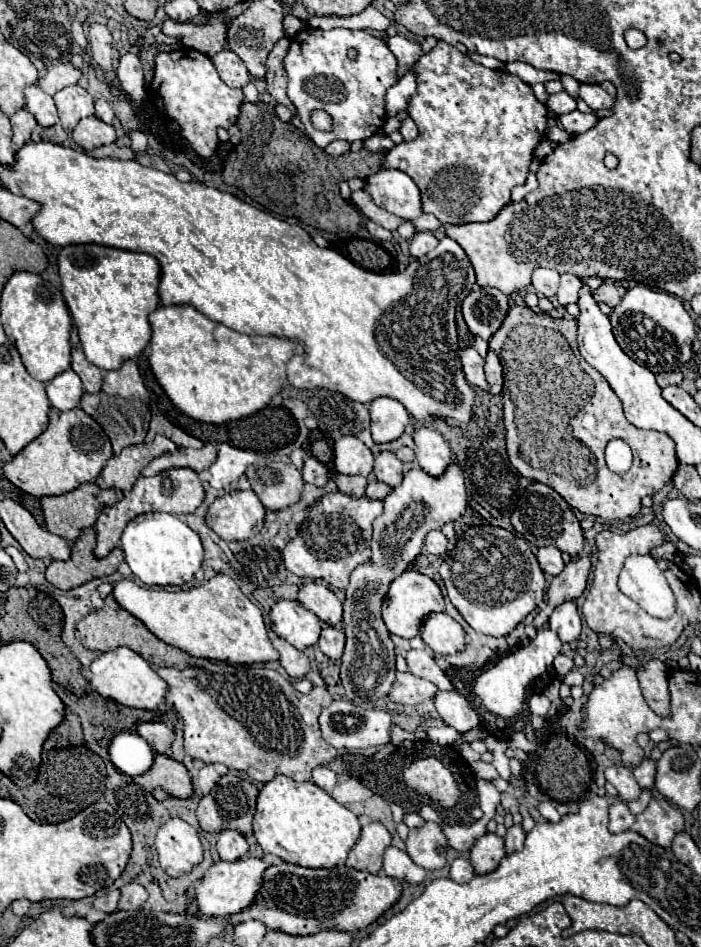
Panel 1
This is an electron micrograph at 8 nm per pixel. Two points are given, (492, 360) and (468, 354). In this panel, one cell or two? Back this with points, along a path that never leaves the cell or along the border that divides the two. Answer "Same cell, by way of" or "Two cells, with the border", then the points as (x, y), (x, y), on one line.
Two cells, with the border (484, 357), (484, 369), (488, 385), (490, 386), (490, 393)

